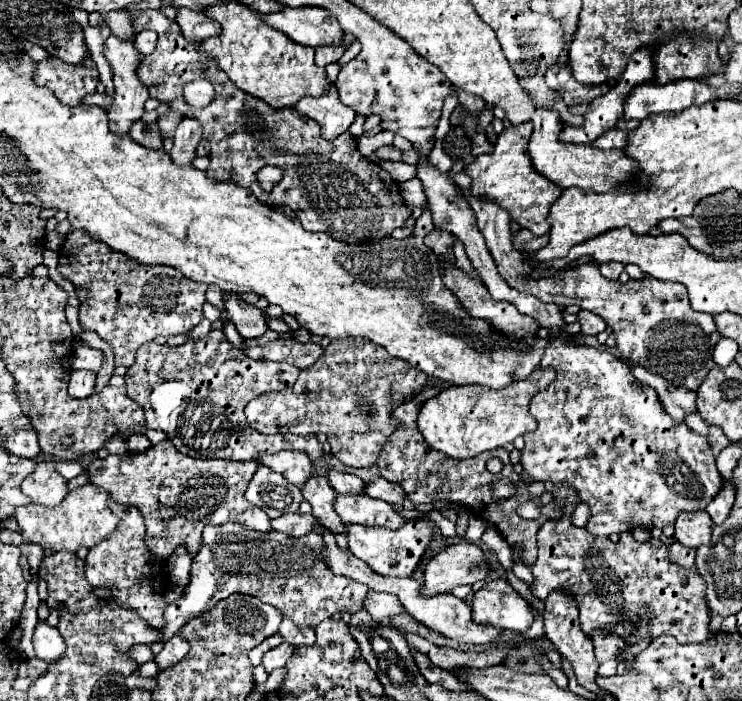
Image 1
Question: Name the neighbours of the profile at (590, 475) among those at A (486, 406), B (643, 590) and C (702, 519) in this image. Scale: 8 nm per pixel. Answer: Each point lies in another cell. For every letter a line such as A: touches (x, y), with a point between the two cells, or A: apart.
A: touches (535, 395)
B: touches (572, 487)
C: touches (686, 511)

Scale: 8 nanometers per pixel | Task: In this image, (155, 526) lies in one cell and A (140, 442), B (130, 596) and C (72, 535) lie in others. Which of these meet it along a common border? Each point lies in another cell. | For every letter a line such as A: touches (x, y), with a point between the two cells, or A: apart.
A: touches (139, 451)
B: touches (144, 523)
C: touches (99, 486)

